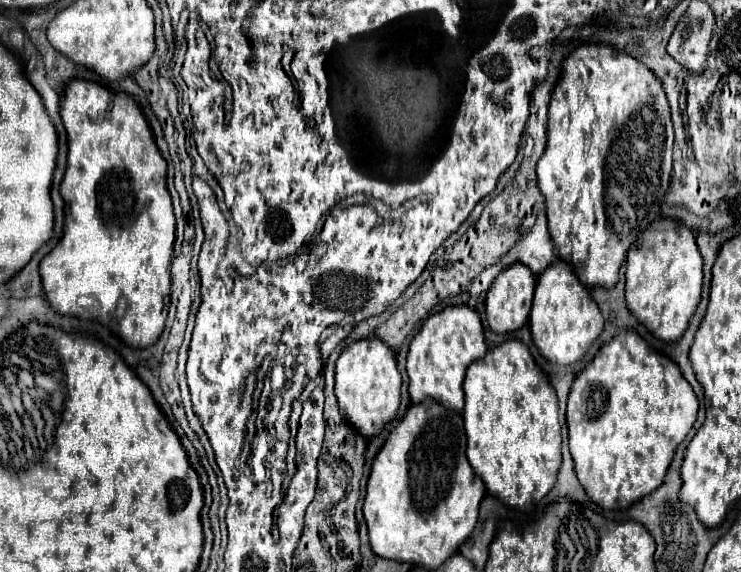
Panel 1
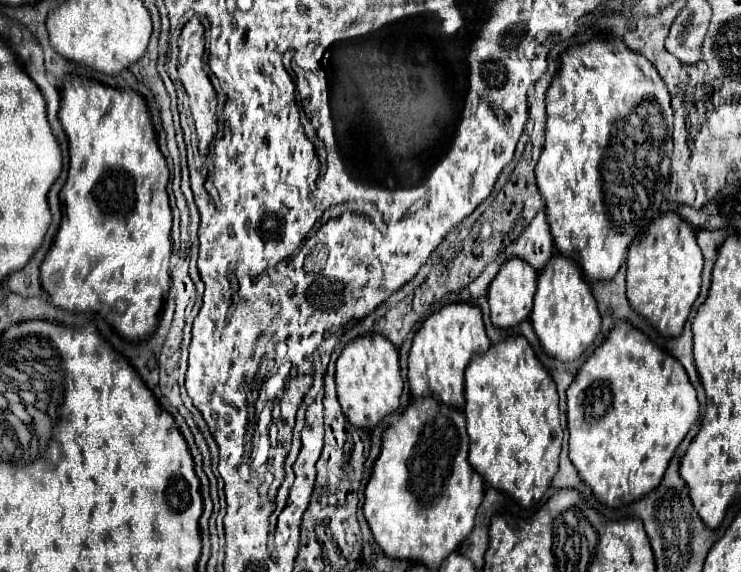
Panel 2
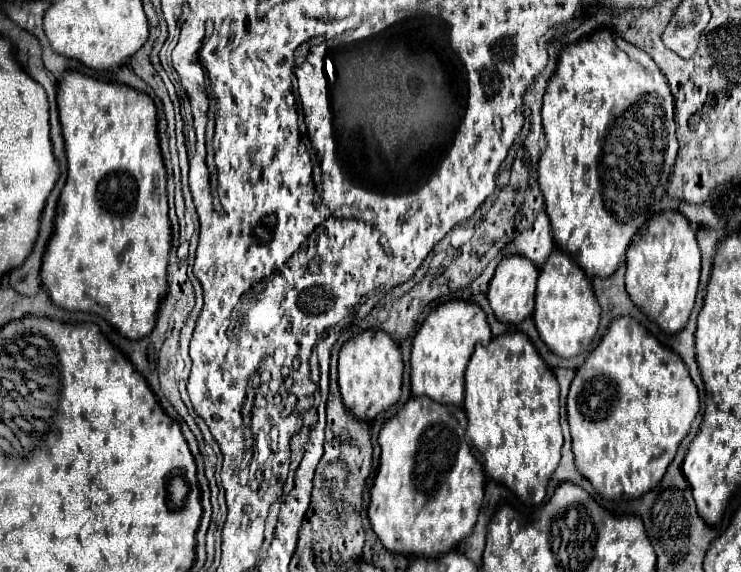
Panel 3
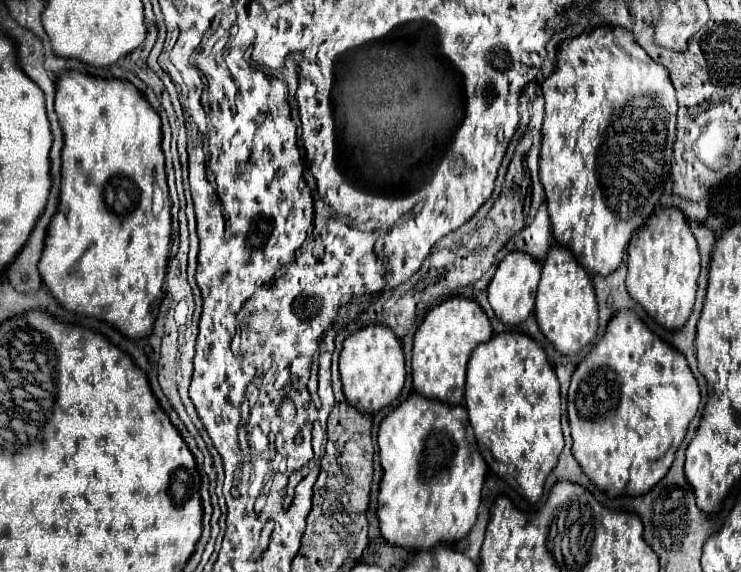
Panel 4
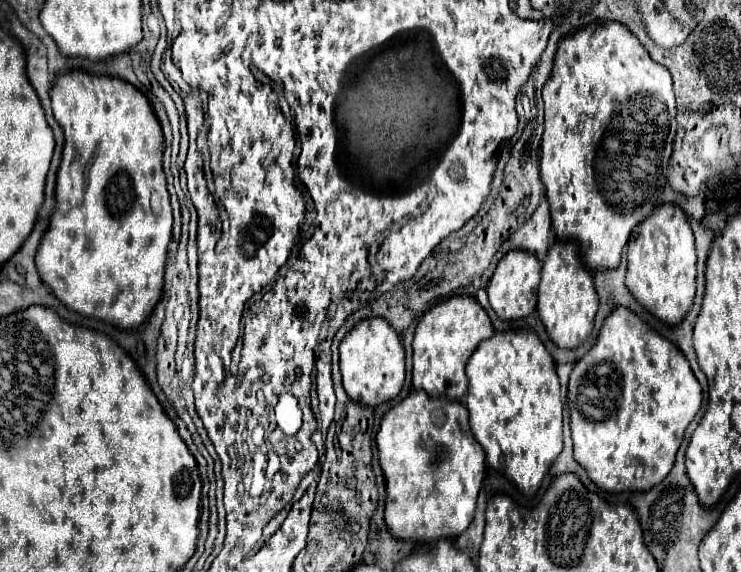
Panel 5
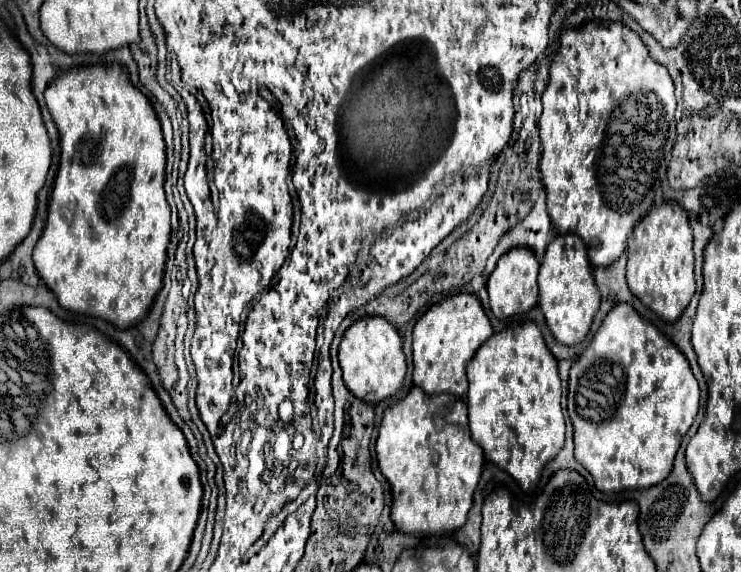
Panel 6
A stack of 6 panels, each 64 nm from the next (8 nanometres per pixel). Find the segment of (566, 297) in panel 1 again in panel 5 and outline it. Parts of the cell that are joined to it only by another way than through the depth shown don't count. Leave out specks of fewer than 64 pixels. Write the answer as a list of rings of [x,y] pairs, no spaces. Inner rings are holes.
[[[560,240],[550,248],[542,264],[536,310],[550,340],[558,348],[574,350],[590,338],[594,328],[594,316],[598,310],[598,294],[594,290],[592,274],[582,268],[582,262],[578,262],[578,246],[574,244],[574,240]]]

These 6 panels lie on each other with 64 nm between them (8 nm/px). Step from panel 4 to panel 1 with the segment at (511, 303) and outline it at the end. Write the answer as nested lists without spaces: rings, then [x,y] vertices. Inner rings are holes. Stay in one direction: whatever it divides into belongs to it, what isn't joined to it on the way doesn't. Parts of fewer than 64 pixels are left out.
[[[512,264],[510,268],[498,274],[498,278],[494,280],[492,288],[486,294],[486,322],[494,334],[506,334],[526,324],[532,308],[534,286],[536,286],[536,278],[530,272],[530,268],[526,268],[524,264]]]

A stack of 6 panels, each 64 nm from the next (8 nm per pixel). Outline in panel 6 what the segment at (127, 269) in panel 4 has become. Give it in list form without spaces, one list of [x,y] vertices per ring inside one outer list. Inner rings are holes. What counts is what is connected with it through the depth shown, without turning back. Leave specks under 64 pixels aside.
[[[92,66],[92,68],[72,68],[66,72],[60,72],[52,82],[50,88],[46,88],[46,104],[50,108],[50,114],[58,126],[60,132],[60,166],[54,180],[54,192],[48,212],[46,228],[36,244],[34,250],[34,266],[38,276],[46,282],[46,286],[56,294],[58,302],[78,314],[104,318],[110,324],[138,324],[142,318],[146,318],[156,294],[162,288],[162,276],[164,276],[164,264],[166,264],[166,250],[170,242],[170,206],[166,202],[164,194],[164,166],[166,166],[166,144],[162,138],[162,128],[156,118],[156,112],[150,104],[150,100],[128,82],[128,72],[122,66]]]

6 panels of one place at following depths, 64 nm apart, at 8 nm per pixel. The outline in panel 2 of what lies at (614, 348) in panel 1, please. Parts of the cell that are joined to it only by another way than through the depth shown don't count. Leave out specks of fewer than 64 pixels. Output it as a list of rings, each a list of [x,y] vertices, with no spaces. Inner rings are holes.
[[[616,322],[602,346],[584,362],[568,388],[568,430],[570,460],[584,484],[592,488],[594,498],[610,508],[630,504],[658,488],[674,448],[698,418],[698,398],[682,364],[660,350],[630,322]]]

